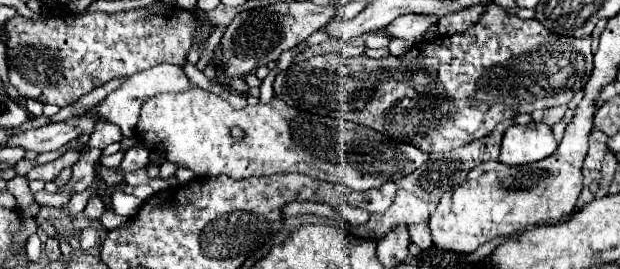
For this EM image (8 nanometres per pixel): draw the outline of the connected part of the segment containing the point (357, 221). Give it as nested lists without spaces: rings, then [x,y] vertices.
[[[334,207],[334,209],[352,225],[362,225],[370,217],[368,211],[362,211],[362,209],[356,209],[356,207]]]

